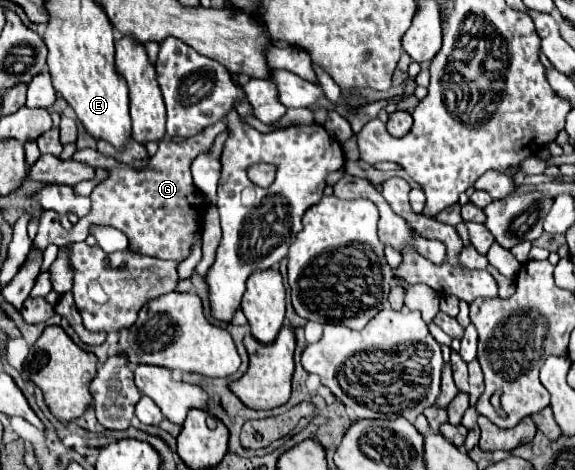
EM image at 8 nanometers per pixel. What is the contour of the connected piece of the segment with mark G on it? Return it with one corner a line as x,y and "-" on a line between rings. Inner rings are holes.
225,121
213,123
199,135
181,139
181,141
161,141
157,153
151,157
151,163
147,165
147,171
135,171
133,167
117,163
113,157
105,157
95,149
81,149
75,151
73,159
83,161
91,167
101,167
109,175
105,181
101,181
93,193
91,193
91,211
89,215
81,217
79,223
67,231
59,221
59,214
53,210
44,210
39,223
39,233
35,237
35,245
39,249
45,249
49,243
55,243
57,247
83,242
90,235
91,223
97,225
111,225
121,229
129,237
129,245
135,247
135,251
143,255
151,255
157,259
185,259
189,255
189,249
193,245
193,233
199,229
201,211
205,207
203,197
199,197
193,191
193,179
189,165
191,161
207,151
213,143
213,139
227,129

